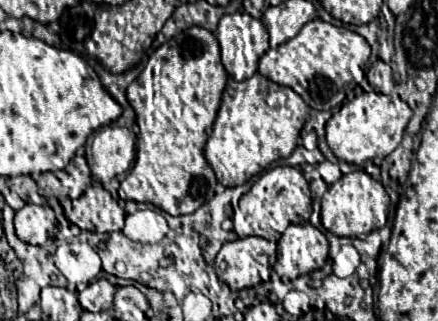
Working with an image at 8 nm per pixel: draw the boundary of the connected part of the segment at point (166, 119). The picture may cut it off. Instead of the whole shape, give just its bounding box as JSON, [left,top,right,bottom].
[119,26,227,216]

